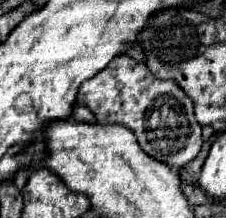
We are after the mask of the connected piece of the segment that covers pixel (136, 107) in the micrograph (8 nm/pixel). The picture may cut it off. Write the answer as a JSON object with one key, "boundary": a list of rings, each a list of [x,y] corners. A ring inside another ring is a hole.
{"boundary":[[[125,54],[117,56],[113,62],[109,62],[109,66],[105,70],[101,70],[97,76],[83,82],[79,88],[79,102],[89,106],[89,110],[95,114],[95,120],[99,124],[121,124],[121,126],[129,128],[137,136],[137,142],[145,154],[149,154],[151,158],[155,158],[171,168],[183,168],[201,150],[201,144],[203,144],[201,126],[195,120],[191,98],[175,82],[155,78],[151,74],[151,70],[147,68],[147,64],[135,62],[131,56],[125,56]]]}

